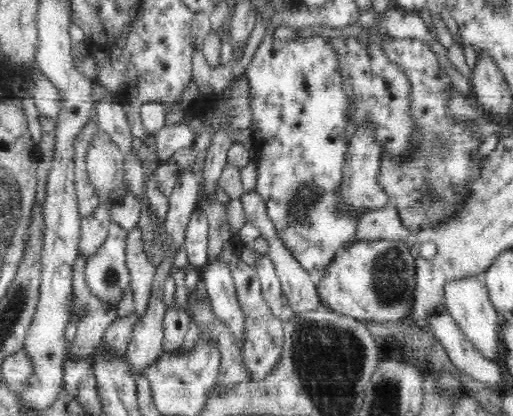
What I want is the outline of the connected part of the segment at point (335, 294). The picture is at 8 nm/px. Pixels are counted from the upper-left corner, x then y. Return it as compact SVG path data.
M400 240L356 241L341 249L327 264L317 284L321 302L335 313L358 321L403 321L412 309L416 292L416 263L410 247Z

